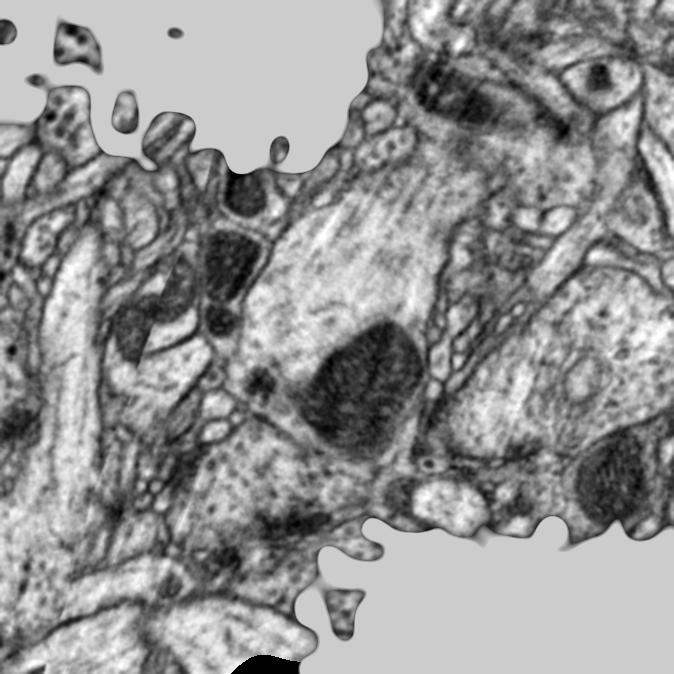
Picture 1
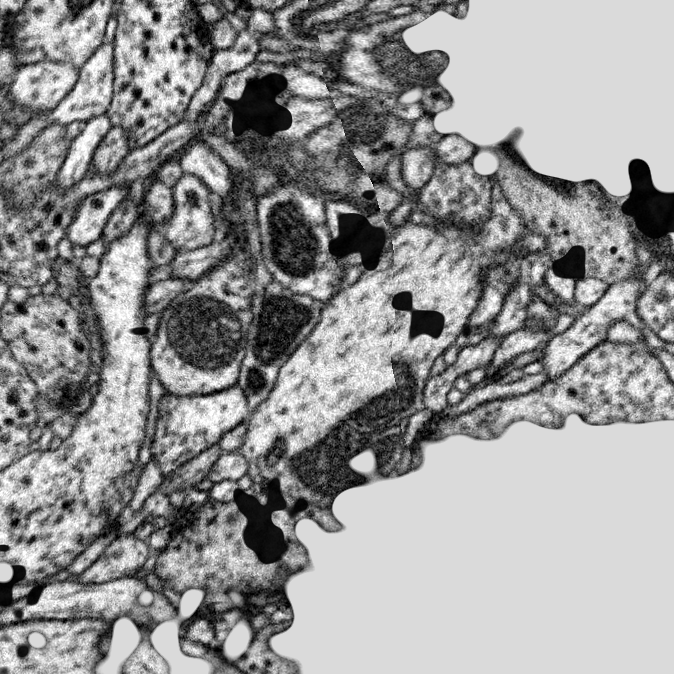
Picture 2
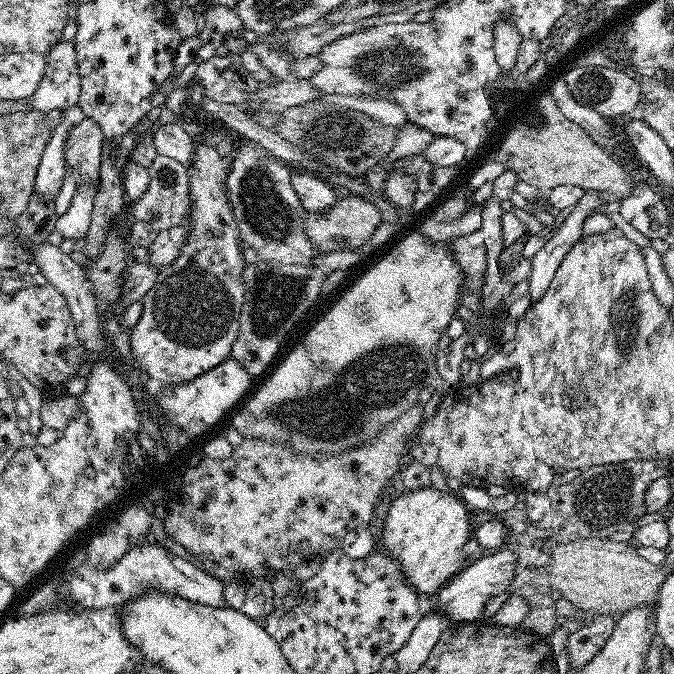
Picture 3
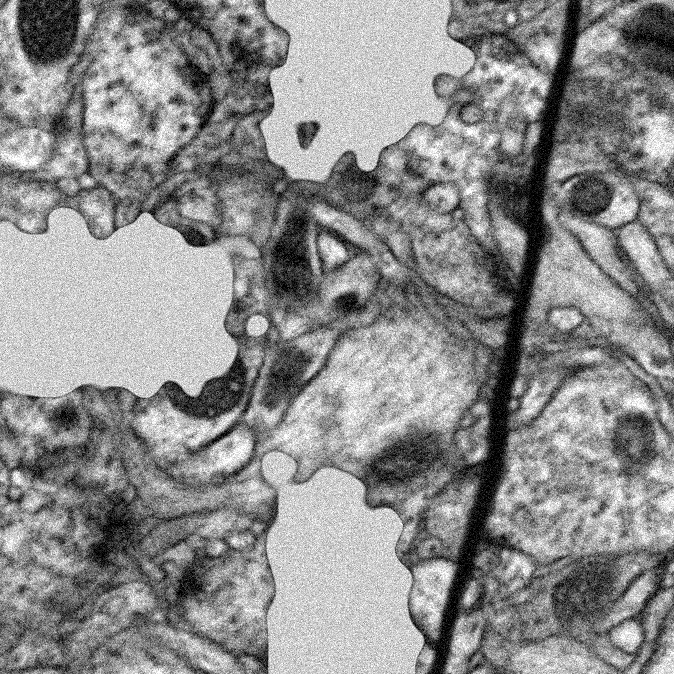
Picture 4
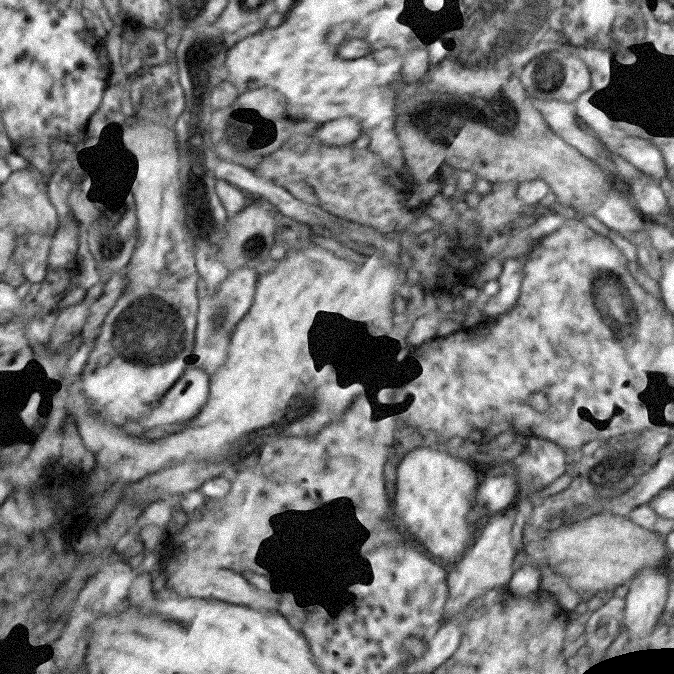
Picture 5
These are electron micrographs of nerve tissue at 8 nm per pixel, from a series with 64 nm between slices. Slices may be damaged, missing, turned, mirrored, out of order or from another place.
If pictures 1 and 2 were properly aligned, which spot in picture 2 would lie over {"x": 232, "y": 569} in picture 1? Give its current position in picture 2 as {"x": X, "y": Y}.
{"x": 208, "y": 623}

